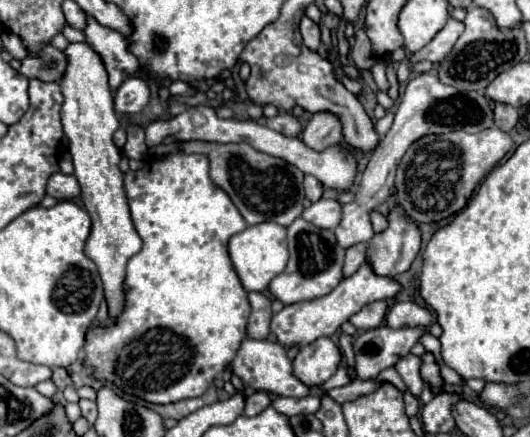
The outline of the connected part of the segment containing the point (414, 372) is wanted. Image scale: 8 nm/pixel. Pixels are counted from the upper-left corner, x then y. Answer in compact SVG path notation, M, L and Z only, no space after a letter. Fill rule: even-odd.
M406 355L404 359L400 359L396 365L396 371L398 371L398 375L402 377L402 381L406 383L406 387L408 387L408 391L414 395L414 397L420 397L420 393L422 393L422 387L424 387L424 381L422 381L422 377L420 377L420 357L416 357L416 355Z

